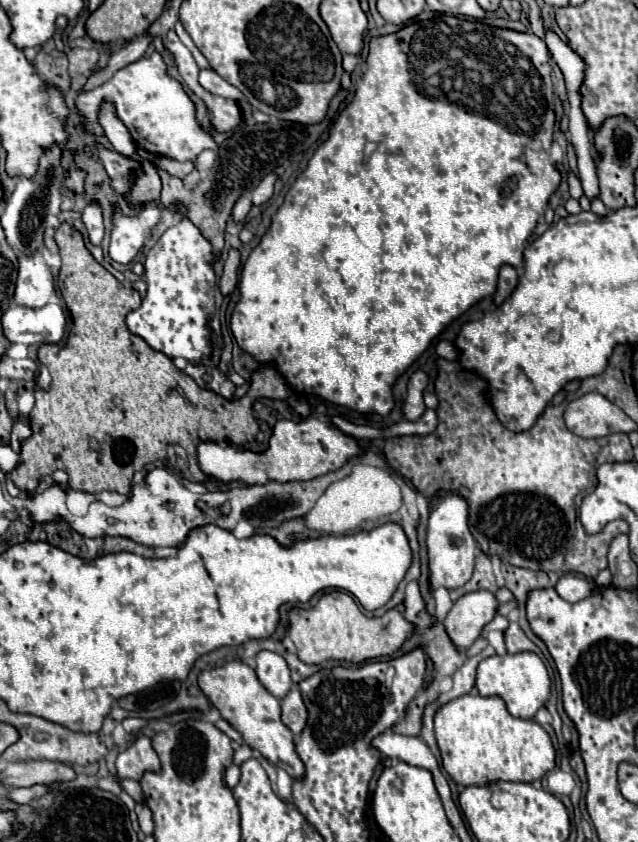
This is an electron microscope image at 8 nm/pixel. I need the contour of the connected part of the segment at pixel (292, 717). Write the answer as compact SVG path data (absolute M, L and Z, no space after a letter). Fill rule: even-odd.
M296 685L280 701L280 705L282 705L282 723L294 733L294 737L298 737L300 731L304 729L304 721L306 721L308 713L304 709L304 703L302 703L302 697L300 697L300 691Z

